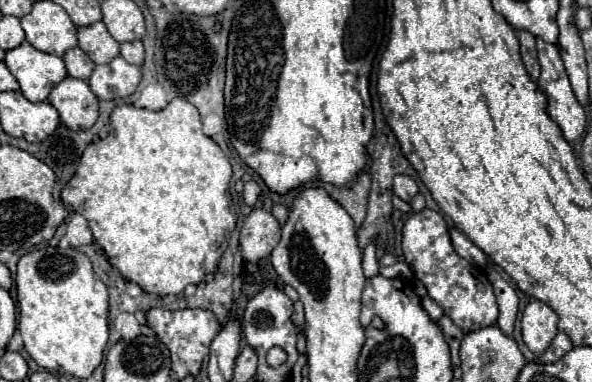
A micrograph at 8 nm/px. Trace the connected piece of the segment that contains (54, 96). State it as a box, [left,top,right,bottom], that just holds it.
[49,77,99,131]

